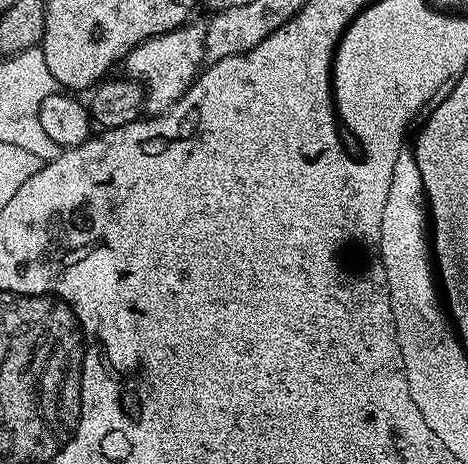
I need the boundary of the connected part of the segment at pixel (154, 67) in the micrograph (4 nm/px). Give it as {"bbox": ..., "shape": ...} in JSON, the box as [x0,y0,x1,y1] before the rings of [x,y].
{"bbox":[123,21,206,115],"shape":[[[190,21],[184,27],[176,27],[154,39],[143,41],[126,55],[123,60],[124,74],[128,78],[137,80],[145,89],[144,110],[149,115],[159,115],[168,111],[179,97],[191,86],[193,80],[198,78],[203,67],[205,53],[206,24]]]}

